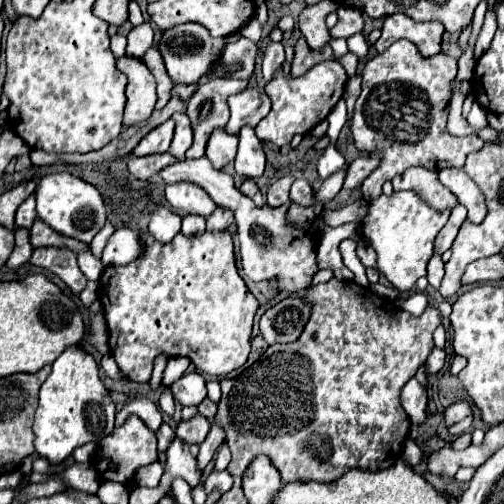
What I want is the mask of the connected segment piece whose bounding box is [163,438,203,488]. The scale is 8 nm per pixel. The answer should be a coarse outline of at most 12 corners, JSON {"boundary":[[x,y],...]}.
{"boundary":[[179,438],[167,450],[163,478],[199,486],[203,472]]}

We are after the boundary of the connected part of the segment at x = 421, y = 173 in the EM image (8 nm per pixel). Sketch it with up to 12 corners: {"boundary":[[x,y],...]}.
{"boundary":[[411,166],[393,178],[397,192],[417,190],[435,210],[451,210],[453,194],[437,172]]}

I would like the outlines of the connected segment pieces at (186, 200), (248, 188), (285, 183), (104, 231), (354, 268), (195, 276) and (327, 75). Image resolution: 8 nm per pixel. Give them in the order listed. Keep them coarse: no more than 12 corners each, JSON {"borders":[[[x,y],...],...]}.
{"borders":[[[193,182],[165,186],[175,210],[209,216],[217,208],[209,194]],[[245,180],[241,192],[255,202],[263,206],[265,200],[253,180]],[[293,176],[275,180],[267,190],[267,204],[289,202]],[[111,222],[95,234],[91,250],[95,256],[101,256],[101,250],[115,228]],[[343,240],[339,252],[359,284],[369,286],[365,266],[357,258],[357,240]],[[139,230],[99,278],[121,374],[185,356],[223,378],[251,352],[259,300],[231,232]],[[337,60],[299,78],[277,68],[259,140],[279,148],[309,134],[349,76]]]}

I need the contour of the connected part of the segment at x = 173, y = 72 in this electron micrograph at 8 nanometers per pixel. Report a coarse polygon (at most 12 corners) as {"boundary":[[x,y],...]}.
{"boundary":[[205,26],[163,30],[157,50],[177,84],[201,80],[223,38]]}

